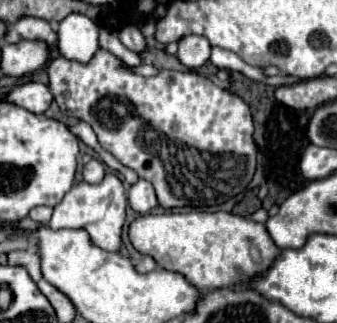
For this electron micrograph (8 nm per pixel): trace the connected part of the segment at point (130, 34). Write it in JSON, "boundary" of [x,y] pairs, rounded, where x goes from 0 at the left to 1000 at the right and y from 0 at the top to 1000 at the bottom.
{"boundary":[[[380,77],[380,84],[356,90],[350,108],[356,108],[356,127],[362,127],[386,158],[398,158],[398,164],[427,164],[427,158],[439,158],[433,115],[415,102],[409,84]]]}

